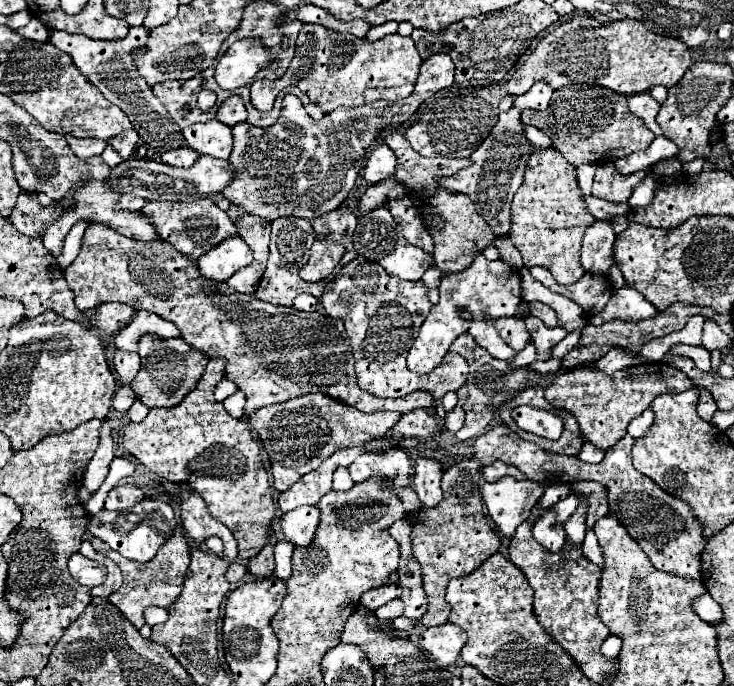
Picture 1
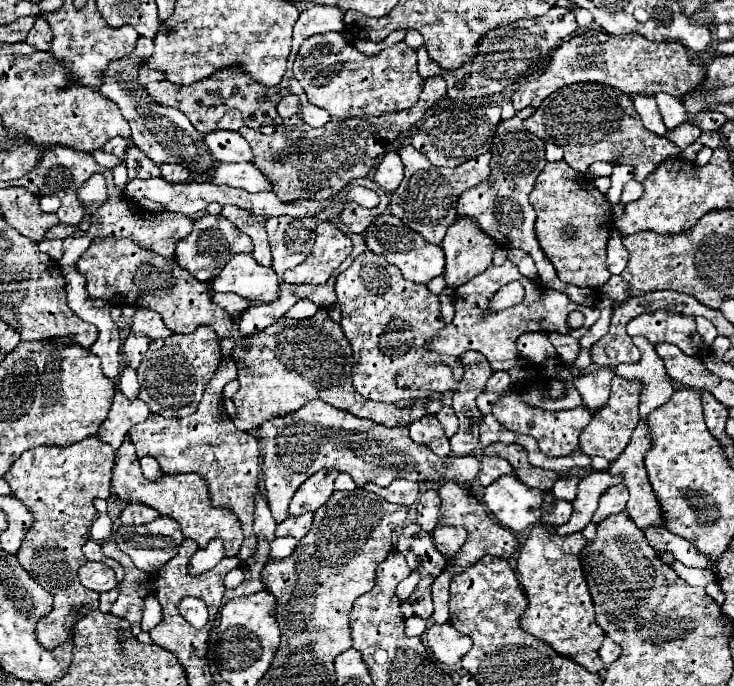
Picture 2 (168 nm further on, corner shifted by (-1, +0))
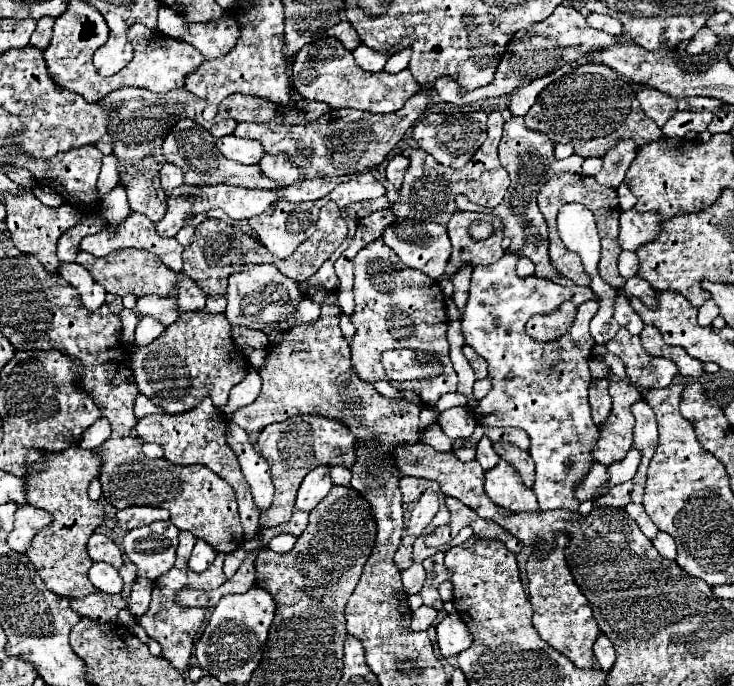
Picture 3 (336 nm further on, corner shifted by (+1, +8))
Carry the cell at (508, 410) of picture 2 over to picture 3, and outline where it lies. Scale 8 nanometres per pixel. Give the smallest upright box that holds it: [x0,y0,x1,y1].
[462,252,598,510]

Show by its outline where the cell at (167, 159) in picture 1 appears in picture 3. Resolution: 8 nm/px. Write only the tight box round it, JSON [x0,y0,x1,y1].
[160,164,184,192]

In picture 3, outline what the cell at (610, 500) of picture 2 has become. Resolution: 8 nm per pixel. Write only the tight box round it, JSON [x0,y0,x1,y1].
[596,482,632,506]

